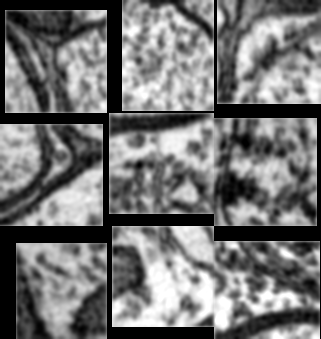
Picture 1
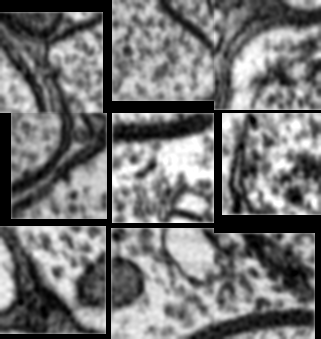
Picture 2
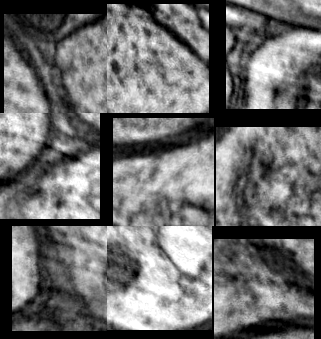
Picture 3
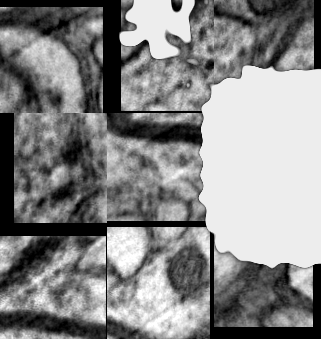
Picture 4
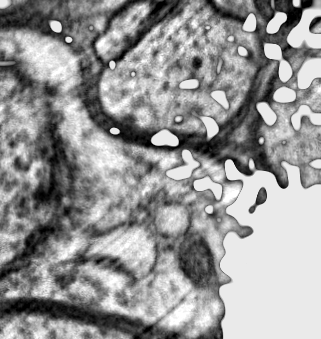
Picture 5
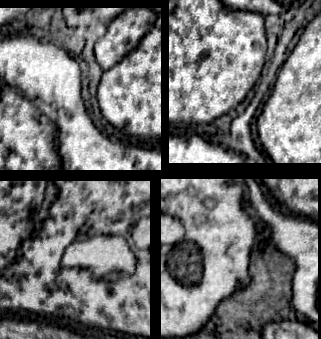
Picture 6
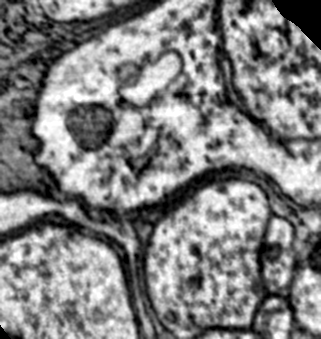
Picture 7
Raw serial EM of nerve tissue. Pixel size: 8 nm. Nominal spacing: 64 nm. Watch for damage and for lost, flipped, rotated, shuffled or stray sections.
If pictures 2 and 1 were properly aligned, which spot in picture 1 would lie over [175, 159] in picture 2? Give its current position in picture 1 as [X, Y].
[174, 149]

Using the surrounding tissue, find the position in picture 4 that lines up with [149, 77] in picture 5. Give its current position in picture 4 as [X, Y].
[162, 76]

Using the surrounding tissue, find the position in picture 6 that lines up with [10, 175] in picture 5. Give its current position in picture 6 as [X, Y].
[6, 191]

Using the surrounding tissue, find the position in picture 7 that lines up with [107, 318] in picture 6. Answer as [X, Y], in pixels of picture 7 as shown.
[105, 37]

